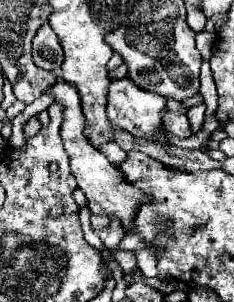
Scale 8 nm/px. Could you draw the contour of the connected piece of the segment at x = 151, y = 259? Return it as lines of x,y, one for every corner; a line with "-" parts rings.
140,249
135,256
138,266
145,277
154,278
159,276
157,259
150,249

